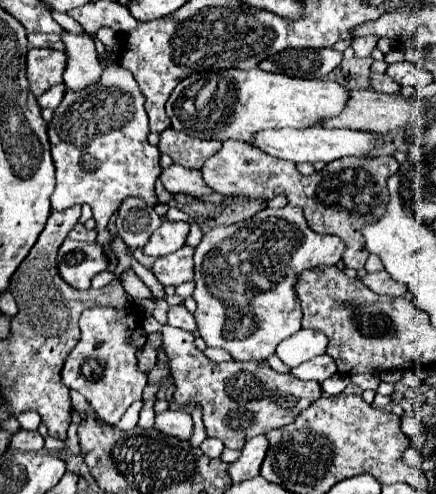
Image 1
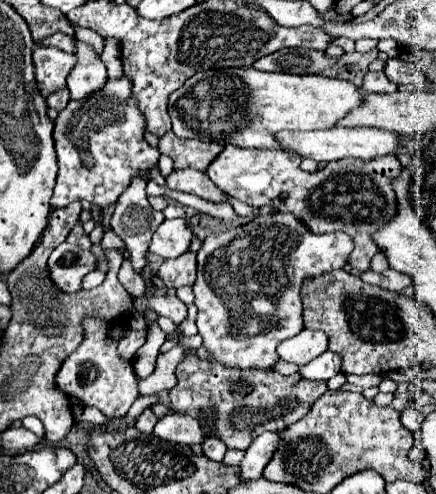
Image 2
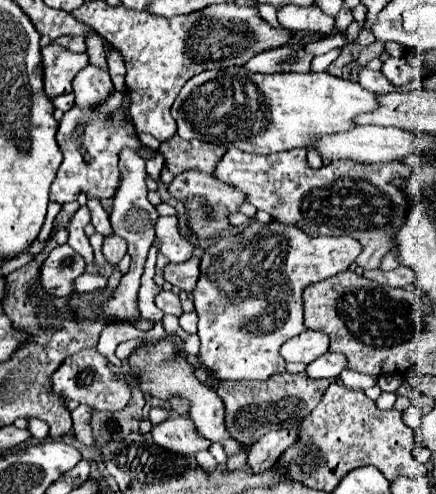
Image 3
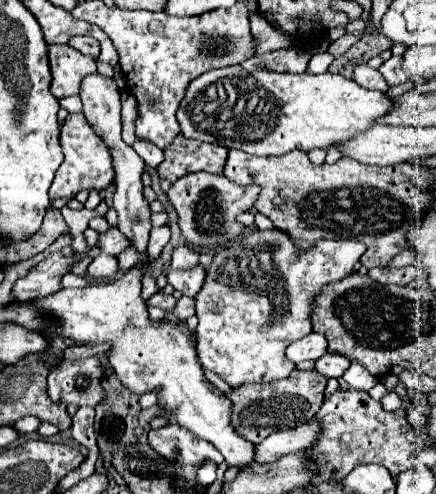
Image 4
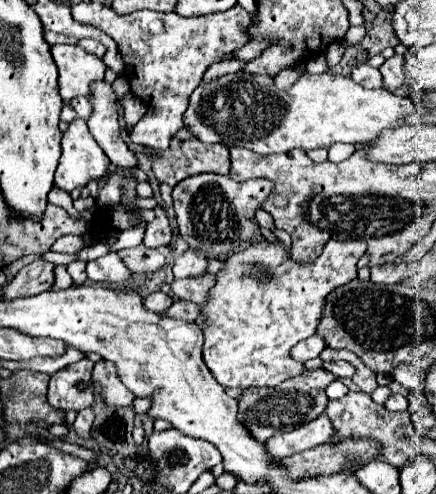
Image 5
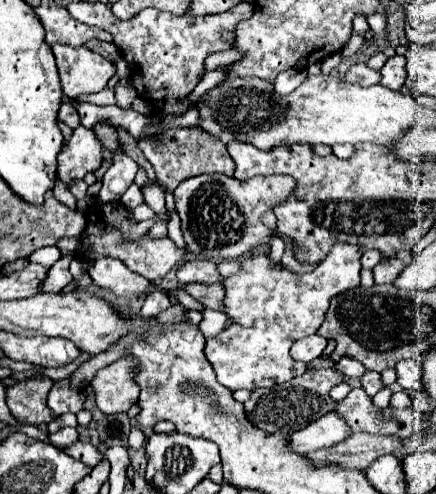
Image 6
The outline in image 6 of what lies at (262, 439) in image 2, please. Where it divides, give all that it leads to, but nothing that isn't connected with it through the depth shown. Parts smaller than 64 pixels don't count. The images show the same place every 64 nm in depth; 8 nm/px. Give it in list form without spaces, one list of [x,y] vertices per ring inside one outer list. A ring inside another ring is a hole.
[[[330,412],[328,416],[316,420],[316,424],[308,424],[308,428],[290,434],[290,442],[294,450],[306,454],[306,452],[332,448],[350,436],[352,436],[352,428],[348,420],[342,414]]]

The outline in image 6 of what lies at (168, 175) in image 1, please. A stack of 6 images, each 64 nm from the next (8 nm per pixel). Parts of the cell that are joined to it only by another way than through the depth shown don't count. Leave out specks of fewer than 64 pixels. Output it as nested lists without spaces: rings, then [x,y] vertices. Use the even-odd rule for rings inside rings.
[[[200,174],[184,180],[174,190],[174,200],[188,252],[204,260],[236,260],[260,252],[260,248],[268,246],[272,236],[276,236],[276,232],[262,222],[262,216],[286,202],[294,190],[296,180],[286,174],[256,176],[246,182],[224,174]]]

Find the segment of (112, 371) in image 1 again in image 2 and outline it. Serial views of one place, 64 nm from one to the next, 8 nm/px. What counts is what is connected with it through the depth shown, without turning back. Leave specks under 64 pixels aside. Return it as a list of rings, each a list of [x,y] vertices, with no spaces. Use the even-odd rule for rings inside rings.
[[[88,318],[84,320],[84,328],[86,328],[86,340],[76,352],[72,352],[64,360],[62,368],[56,374],[56,386],[70,398],[76,398],[80,404],[98,408],[108,418],[124,416],[140,394],[134,370],[118,358],[116,344],[106,346],[106,336],[110,332],[108,322]]]

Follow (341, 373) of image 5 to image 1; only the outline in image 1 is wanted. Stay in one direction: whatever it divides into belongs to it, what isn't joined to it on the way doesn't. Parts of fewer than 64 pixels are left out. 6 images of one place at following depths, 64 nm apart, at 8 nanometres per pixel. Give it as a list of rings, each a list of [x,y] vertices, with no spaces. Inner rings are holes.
[[[320,354],[320,356],[308,360],[306,364],[292,368],[292,374],[298,376],[300,380],[314,380],[314,382],[324,382],[330,376],[334,376],[336,372],[338,372],[336,362],[328,354]]]

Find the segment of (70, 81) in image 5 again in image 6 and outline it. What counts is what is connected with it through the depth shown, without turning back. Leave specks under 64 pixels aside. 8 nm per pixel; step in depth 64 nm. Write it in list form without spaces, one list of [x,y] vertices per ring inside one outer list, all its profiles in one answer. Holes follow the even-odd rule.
[[[52,44],[52,52],[56,56],[62,92],[68,98],[100,92],[116,74],[116,66],[112,62],[88,50],[86,46],[68,48],[64,44]]]

